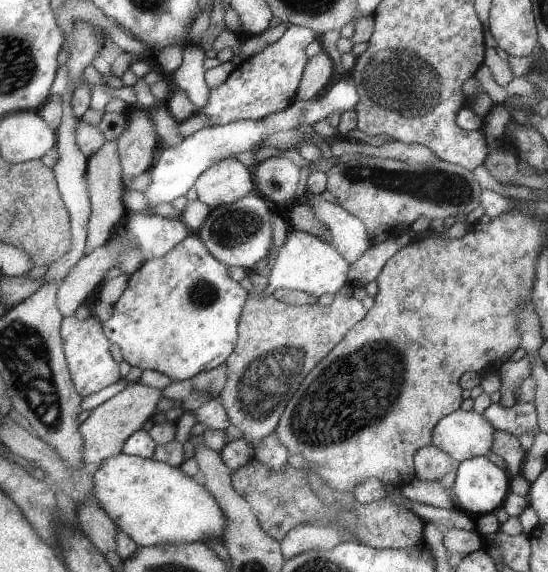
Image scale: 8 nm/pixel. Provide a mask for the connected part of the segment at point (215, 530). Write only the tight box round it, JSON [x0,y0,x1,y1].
[93,454,225,547]

